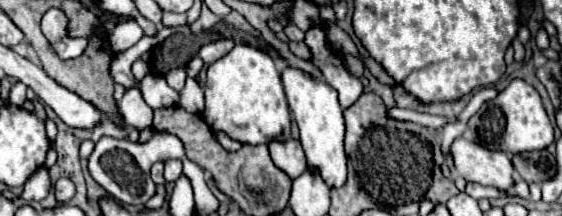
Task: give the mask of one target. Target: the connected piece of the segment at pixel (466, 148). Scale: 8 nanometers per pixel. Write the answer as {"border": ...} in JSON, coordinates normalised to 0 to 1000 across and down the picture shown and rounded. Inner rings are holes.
{"border":[[[817,634],[802,671],[802,718],[813,801],[827,838],[881,866],[888,884],[906,884],[913,866],[913,745],[895,699],[870,699],[845,653]]]}

